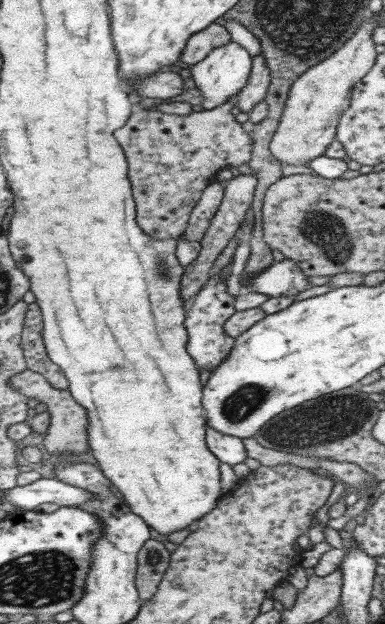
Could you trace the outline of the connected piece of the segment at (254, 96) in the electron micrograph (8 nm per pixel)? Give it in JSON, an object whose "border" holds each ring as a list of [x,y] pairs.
{"border":[[[263,54],[253,56],[252,72],[246,86],[236,95],[236,106],[241,113],[251,113],[265,98],[270,86],[269,68]]]}

